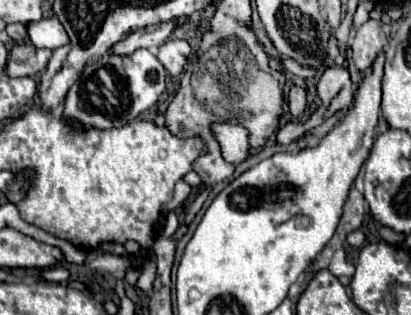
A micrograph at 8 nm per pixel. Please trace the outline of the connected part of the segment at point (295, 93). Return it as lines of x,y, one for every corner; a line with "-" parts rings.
293,85
291,91
289,91
287,101
289,101
289,111
291,111
291,115
293,115
293,117
301,115
301,113
305,111
305,105
307,105
307,101
305,101
305,89

